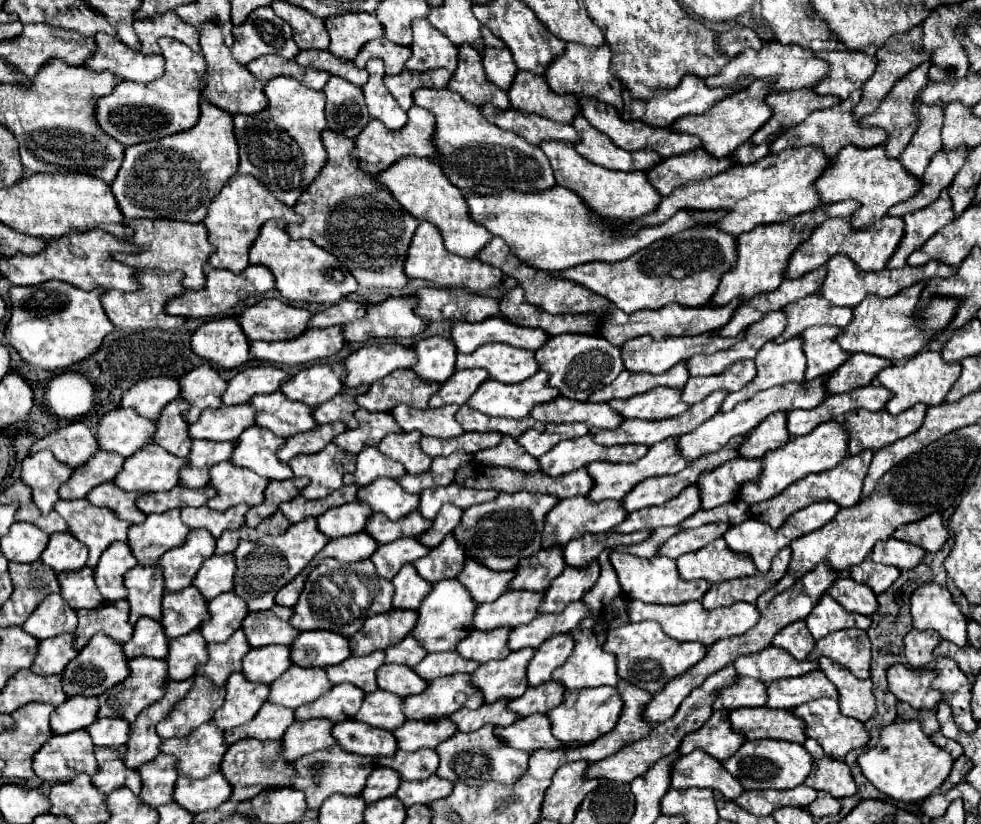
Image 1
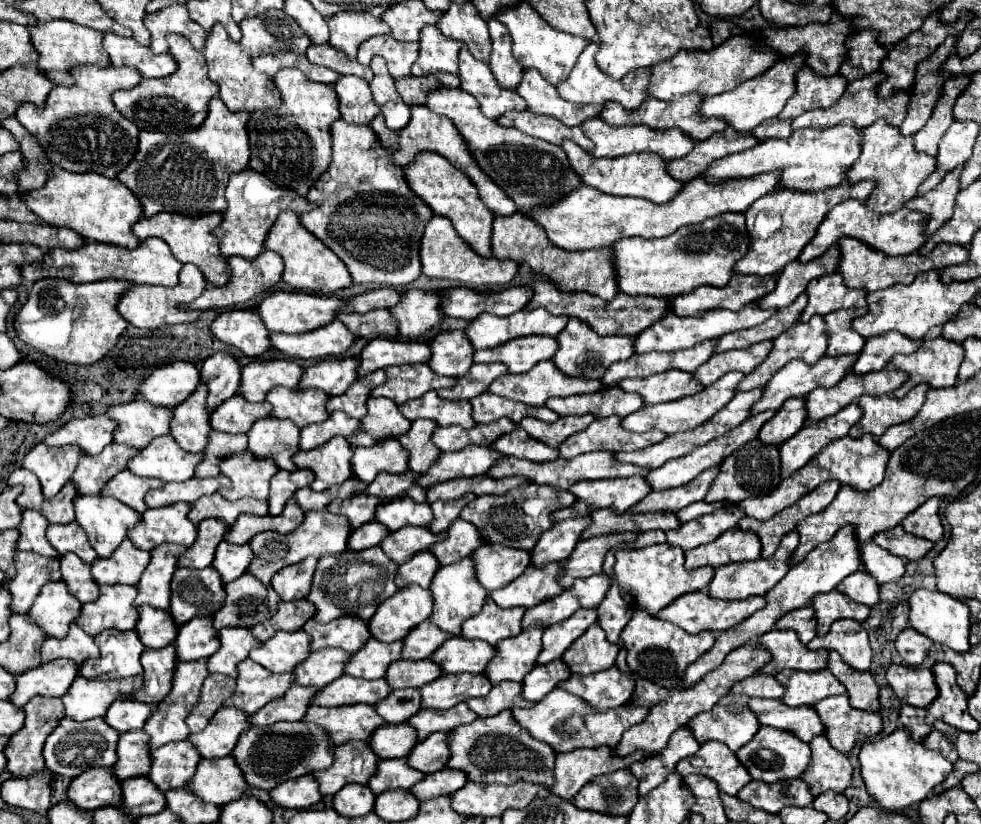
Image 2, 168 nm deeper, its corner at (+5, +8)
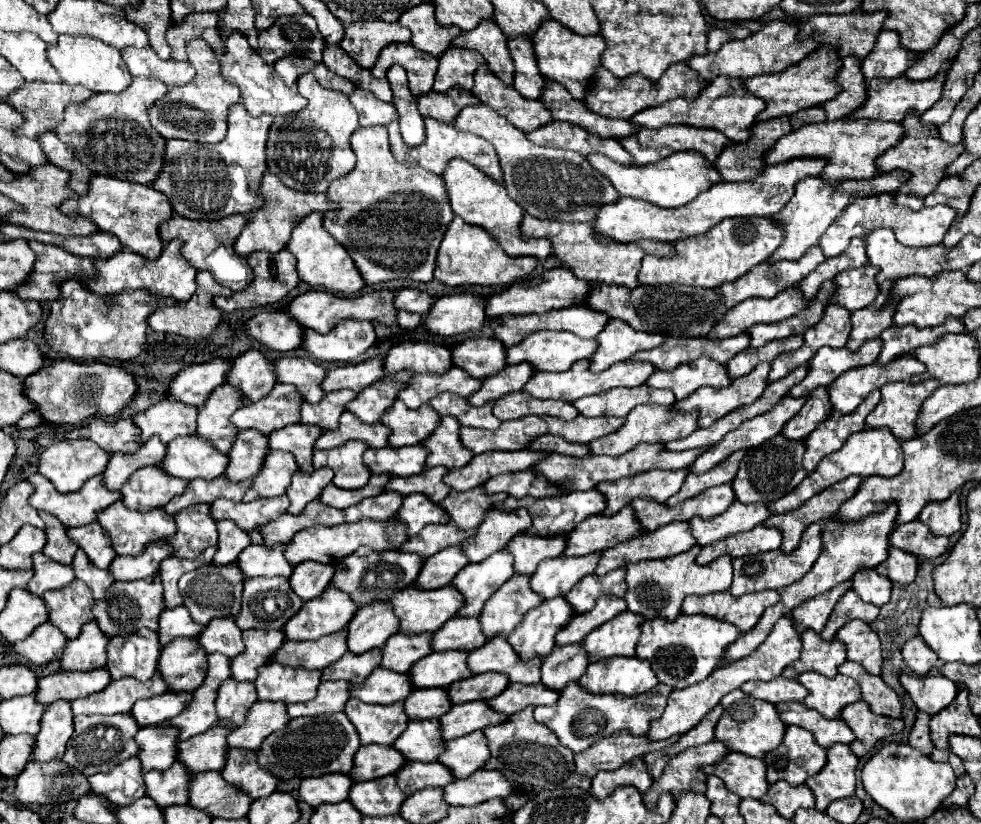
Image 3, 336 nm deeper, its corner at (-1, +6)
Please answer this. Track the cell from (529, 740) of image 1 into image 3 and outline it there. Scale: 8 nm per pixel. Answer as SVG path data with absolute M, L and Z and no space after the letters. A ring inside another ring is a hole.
M572 682L560 692L560 698L556 704L536 706L534 718L536 718L536 722L548 726L566 748L570 748L574 752L584 752L592 744L600 742L602 738L612 736L616 732L626 730L632 736L646 734L650 722L662 716L666 698L670 692L672 692L670 686L658 684L650 692L644 692L636 698L620 698L614 694L588 694L584 688L580 688L576 682Z

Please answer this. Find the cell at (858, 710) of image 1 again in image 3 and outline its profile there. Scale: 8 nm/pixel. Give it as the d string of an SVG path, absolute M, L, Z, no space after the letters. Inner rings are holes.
M846 660L844 664L840 664L838 672L854 678L858 682L858 686L862 690L862 700L868 702L872 712L890 716L890 718L900 718L902 704L896 696L896 692L892 688L888 688L880 676L868 674L858 662L852 662L852 660Z

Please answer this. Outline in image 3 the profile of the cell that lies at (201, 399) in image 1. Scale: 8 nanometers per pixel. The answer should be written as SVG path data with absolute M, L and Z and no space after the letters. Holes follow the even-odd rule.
M248 350L232 360L226 382L236 386L246 400L256 402L264 398L276 384L276 376L272 372L270 360L266 360L260 350Z

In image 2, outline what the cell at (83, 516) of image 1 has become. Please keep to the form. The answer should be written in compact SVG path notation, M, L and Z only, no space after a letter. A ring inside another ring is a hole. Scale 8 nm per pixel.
M78 496L74 502L76 522L90 538L90 546L100 558L108 558L126 532L140 522L140 514L110 496Z

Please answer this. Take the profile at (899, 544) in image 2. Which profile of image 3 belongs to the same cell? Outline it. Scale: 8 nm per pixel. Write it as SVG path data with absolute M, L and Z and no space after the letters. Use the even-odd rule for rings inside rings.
M912 520L894 528L890 534L890 544L908 554L914 554L918 560L932 560L946 552L948 538L934 536L920 520Z

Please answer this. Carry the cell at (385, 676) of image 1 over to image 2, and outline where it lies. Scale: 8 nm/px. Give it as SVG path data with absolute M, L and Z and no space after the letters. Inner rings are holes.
M430 658L424 660L398 660L390 664L386 672L388 684L398 690L398 688L420 688L428 684L430 680L436 680L442 676L442 668L432 662Z

